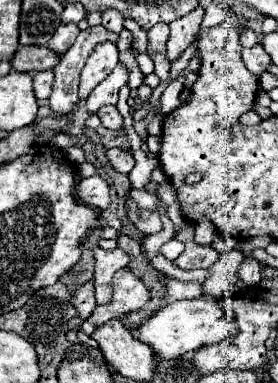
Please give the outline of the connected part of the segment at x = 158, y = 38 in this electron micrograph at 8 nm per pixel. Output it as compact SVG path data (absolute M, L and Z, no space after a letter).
M164 23L156 25L148 31L148 35L150 35L150 49L162 49L162 51L166 49L166 41L170 37L168 25L164 25Z

